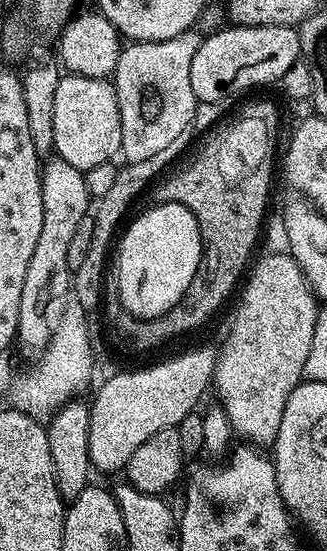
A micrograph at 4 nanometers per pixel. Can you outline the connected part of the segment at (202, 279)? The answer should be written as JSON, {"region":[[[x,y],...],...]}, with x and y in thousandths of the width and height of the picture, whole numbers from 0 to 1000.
{"region":[[[768,187],[731,216],[648,241],[645,254],[599,278],[575,303],[529,312],[514,325],[459,341],[465,370],[550,368],[590,387],[621,439],[621,465],[554,546],[477,579],[379,577],[382,613],[404,615],[425,630],[486,630],[544,608],[572,608],[627,592],[654,575],[657,563],[706,534],[722,534],[771,475],[768,454],[804,412],[817,352],[829,347],[829,309],[847,303],[838,238],[850,230],[853,201],[835,189]]]}

